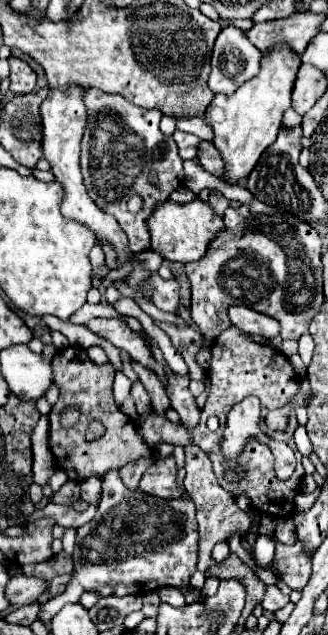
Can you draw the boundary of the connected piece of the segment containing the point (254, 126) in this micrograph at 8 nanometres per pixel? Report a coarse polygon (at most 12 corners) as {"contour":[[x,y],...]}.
{"contour":[[263,55],[231,97],[215,95],[205,123],[231,185],[245,183],[277,139],[299,55]]}

